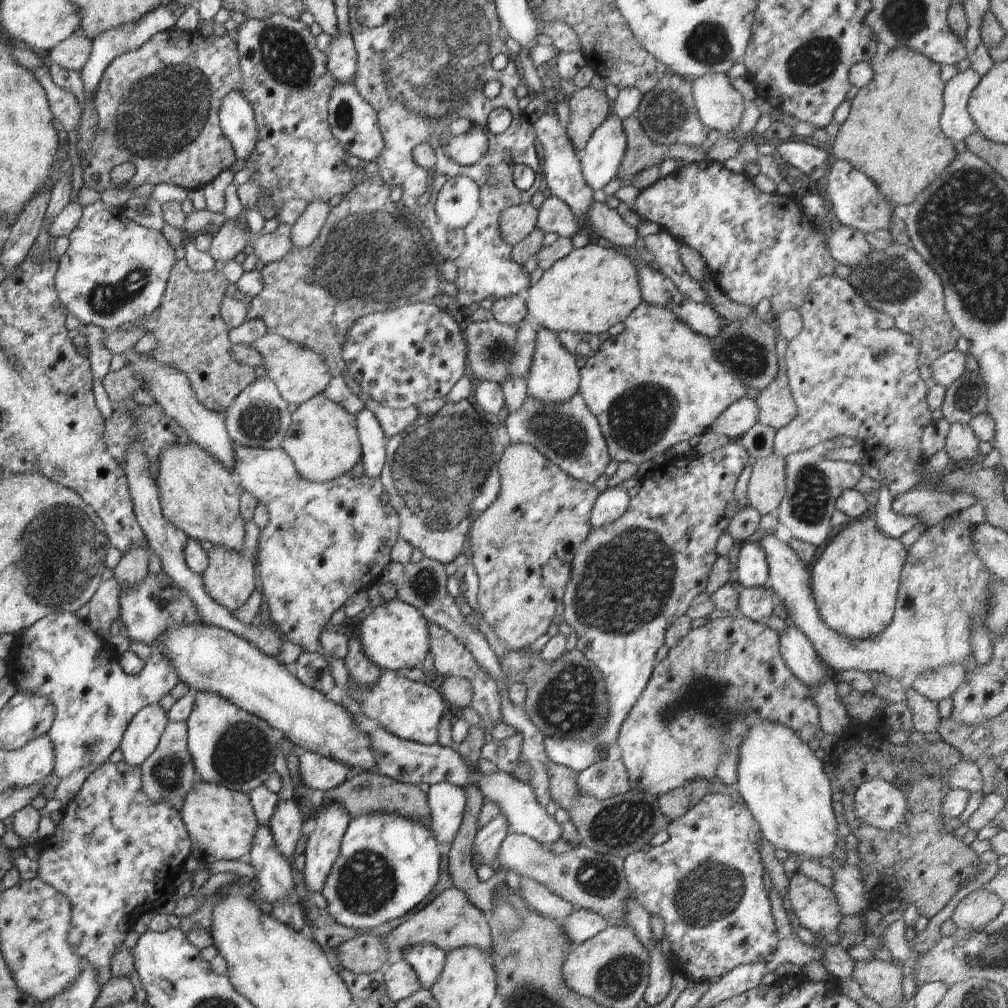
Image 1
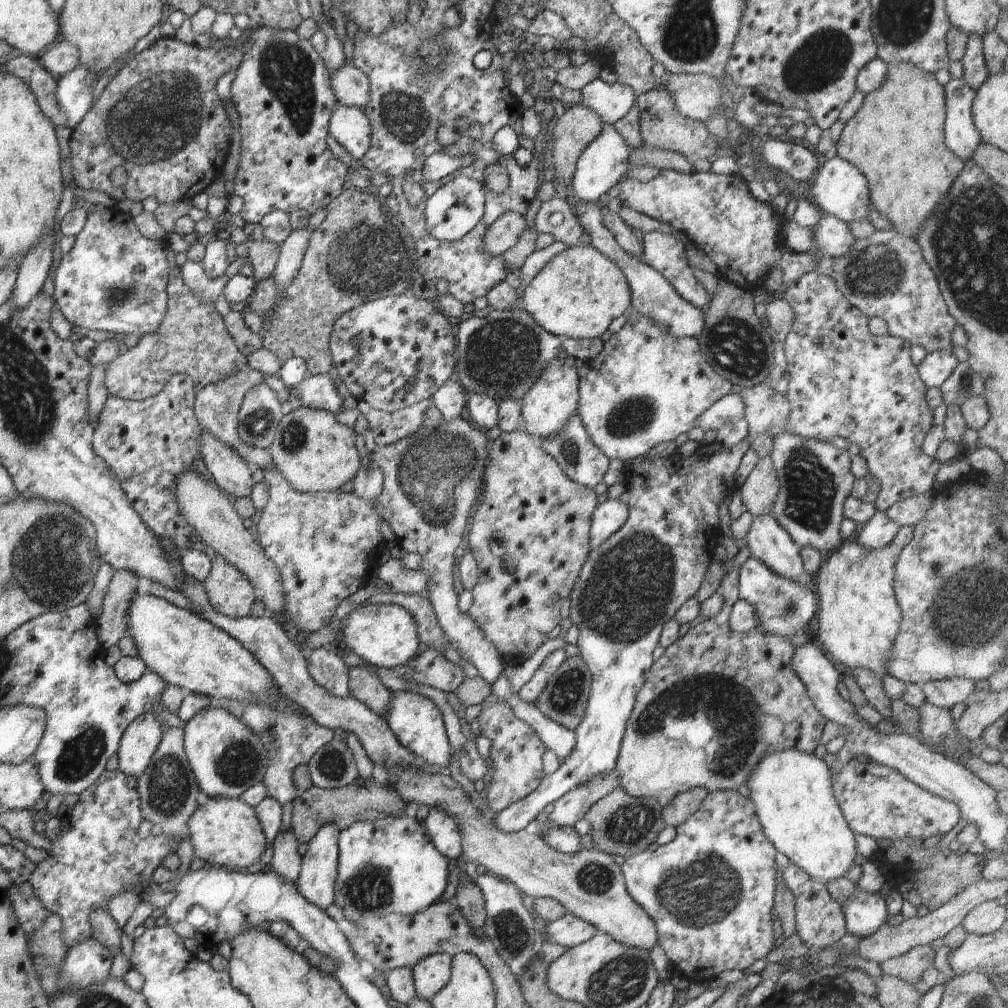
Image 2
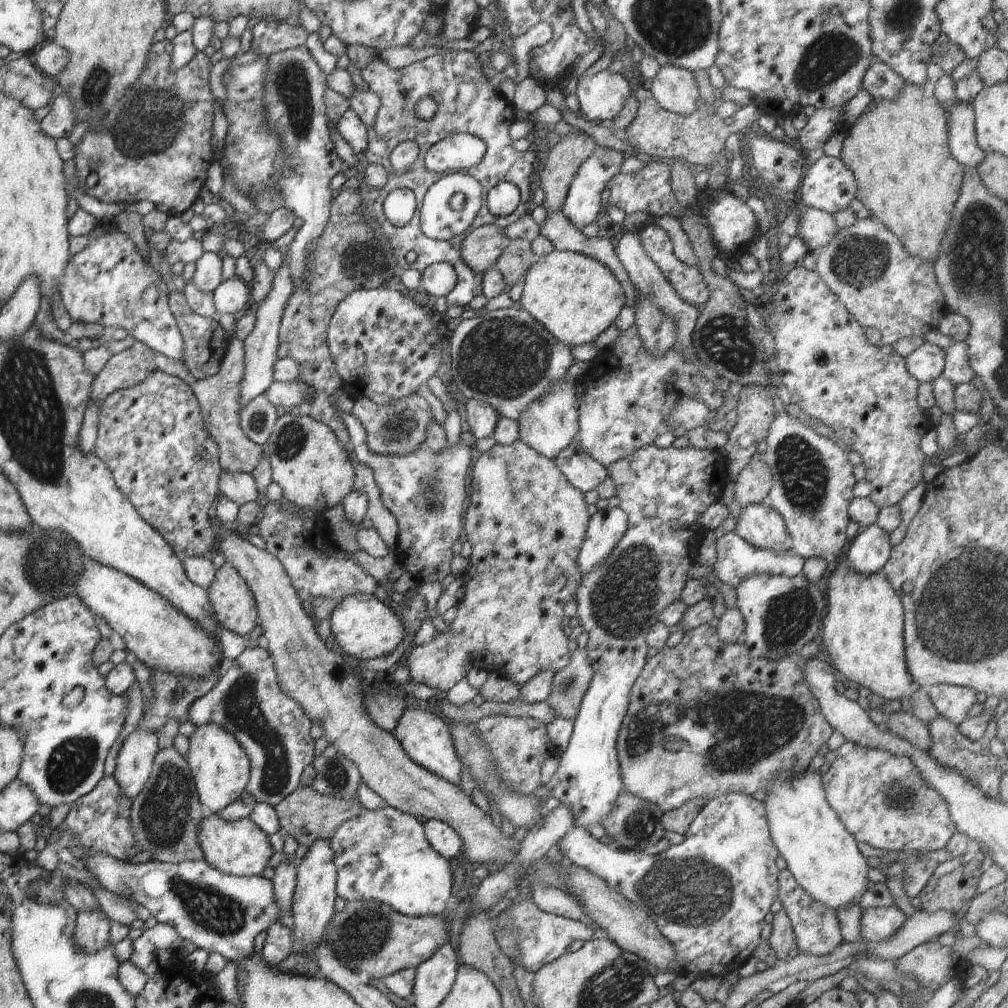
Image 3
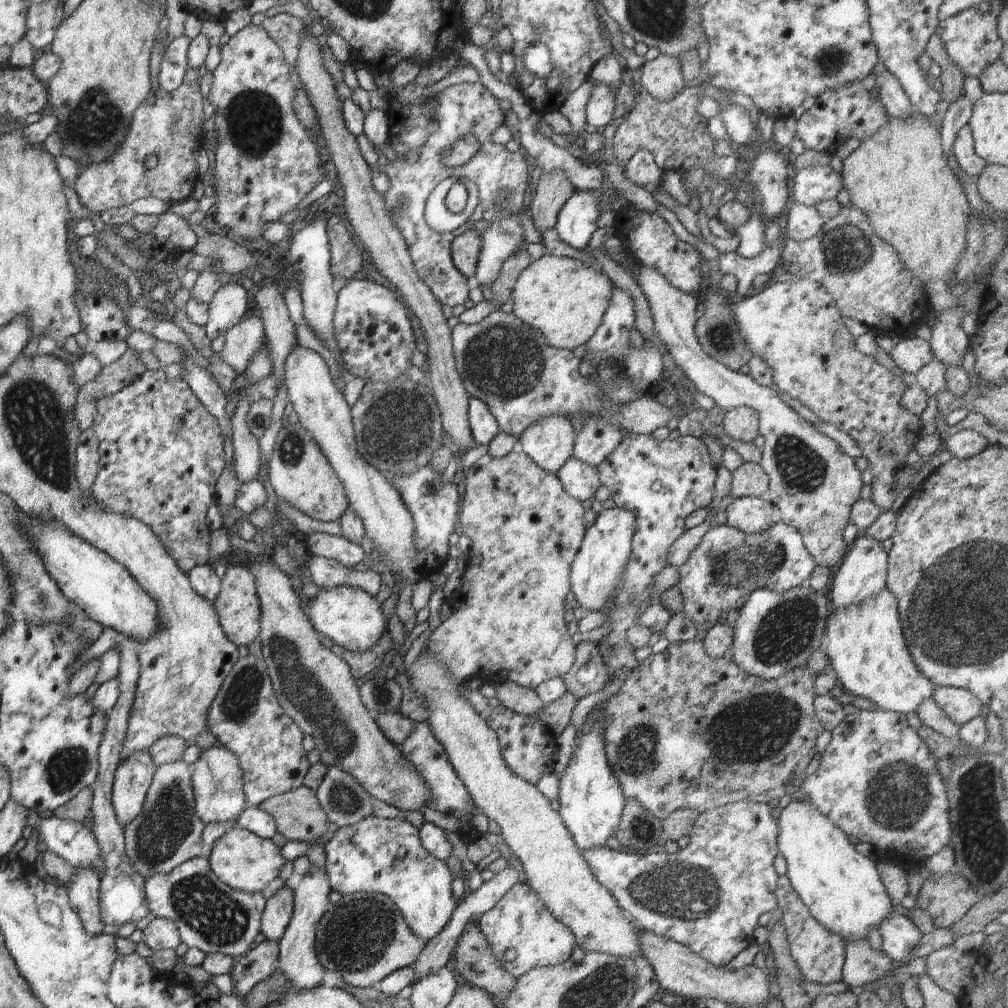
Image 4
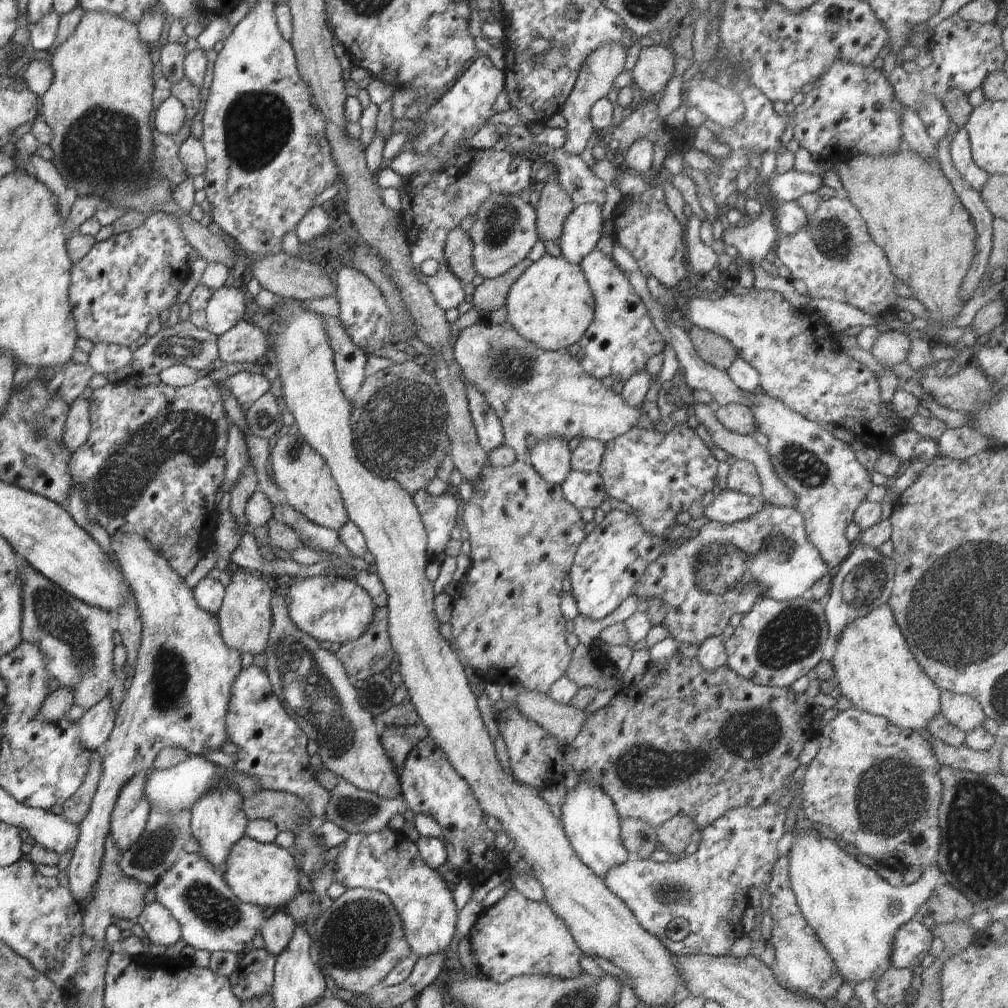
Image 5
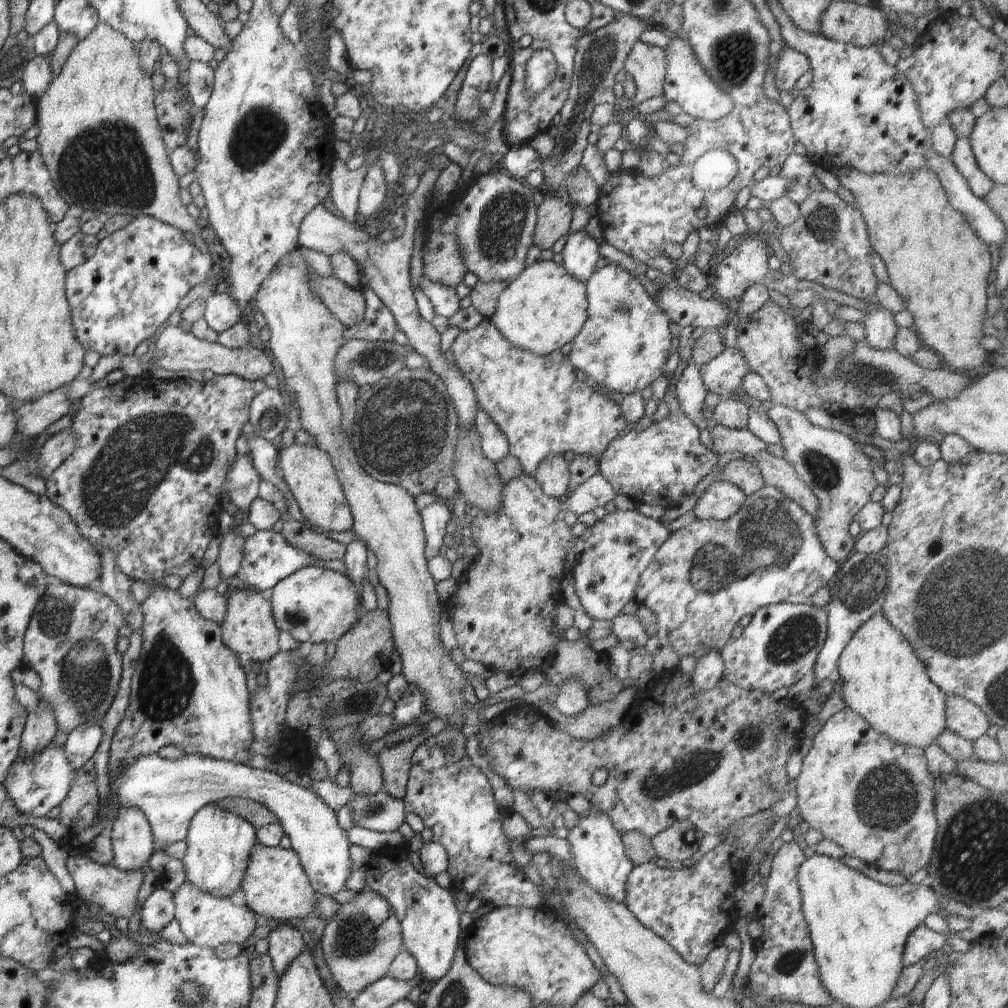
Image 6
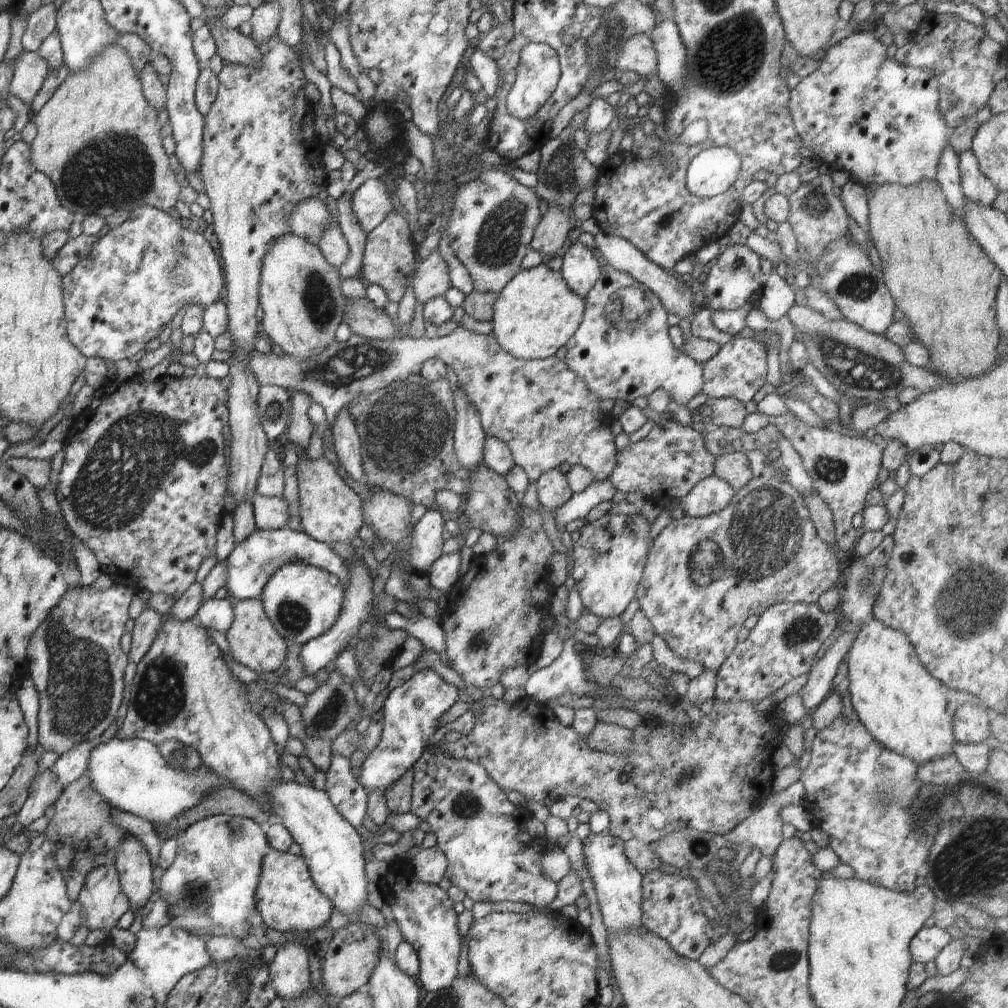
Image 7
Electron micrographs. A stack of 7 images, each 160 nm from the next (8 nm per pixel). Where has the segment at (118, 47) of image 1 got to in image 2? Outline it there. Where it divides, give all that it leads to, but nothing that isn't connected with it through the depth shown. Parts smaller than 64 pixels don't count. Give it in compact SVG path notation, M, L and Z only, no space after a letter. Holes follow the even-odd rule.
M80 64L58 78L56 100L64 114L64 127L74 129L89 111L96 80L95 70Z

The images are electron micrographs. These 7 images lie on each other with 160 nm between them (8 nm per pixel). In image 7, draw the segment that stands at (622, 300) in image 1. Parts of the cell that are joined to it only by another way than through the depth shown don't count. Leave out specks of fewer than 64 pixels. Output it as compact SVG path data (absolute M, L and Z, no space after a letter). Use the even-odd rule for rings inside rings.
M546 262L521 271L498 293L493 304L493 333L498 344L519 359L542 359L555 355L574 336L582 322L585 299L578 296L567 284L561 271L550 269Z

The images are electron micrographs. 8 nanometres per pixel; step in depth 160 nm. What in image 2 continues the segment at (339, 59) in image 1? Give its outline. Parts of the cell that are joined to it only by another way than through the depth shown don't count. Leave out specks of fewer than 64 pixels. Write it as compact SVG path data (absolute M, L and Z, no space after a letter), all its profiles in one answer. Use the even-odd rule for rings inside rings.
M344 61L331 73L331 85L338 103L364 108L369 101L369 80L354 63Z

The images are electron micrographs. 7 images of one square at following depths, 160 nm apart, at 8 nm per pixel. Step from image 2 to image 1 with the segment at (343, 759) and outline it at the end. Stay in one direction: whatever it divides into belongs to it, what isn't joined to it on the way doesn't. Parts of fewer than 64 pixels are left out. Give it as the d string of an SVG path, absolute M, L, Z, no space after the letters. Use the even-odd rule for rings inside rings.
M310 751L299 752L299 778L309 791L334 789L351 770L351 767L331 758Z

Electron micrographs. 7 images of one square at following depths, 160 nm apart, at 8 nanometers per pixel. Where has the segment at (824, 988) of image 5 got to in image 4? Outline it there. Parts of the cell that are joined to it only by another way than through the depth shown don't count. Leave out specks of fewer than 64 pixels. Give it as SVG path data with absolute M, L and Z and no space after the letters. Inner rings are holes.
M779 876L778 885L775 891L777 908L782 911L782 926L786 932L786 940L790 946L792 962L796 962L803 979L816 984L829 985L843 981L842 972L845 962L845 944L836 936L830 934L824 926L820 926L812 918L808 908L804 906L796 890L792 888L787 876Z

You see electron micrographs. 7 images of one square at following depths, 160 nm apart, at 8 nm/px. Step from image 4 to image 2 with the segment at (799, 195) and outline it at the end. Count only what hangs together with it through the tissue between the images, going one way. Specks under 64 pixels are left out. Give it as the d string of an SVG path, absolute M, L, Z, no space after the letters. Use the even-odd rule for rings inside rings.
M836 156L828 159L822 167L818 168L813 182L810 185L810 196L814 204L823 214L834 215L844 222L851 223L868 218L868 212L874 209L869 197L868 181L862 171L851 162Z

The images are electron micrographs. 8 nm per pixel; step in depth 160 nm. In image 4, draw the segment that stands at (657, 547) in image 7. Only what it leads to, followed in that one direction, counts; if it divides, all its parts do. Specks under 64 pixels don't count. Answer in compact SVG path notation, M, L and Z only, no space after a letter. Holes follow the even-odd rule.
M777 518L775 522L764 532L746 534L742 530L730 526L712 526L706 532L702 541L690 554L690 558L679 567L680 580L673 587L680 590L683 597L682 612L686 614L692 624L696 624L696 630L710 630L718 624L719 618L727 616L732 609L742 609L748 602L750 594L758 588L766 588L772 592L786 592L798 586L804 586L807 580L816 570L816 562L808 550L804 548L800 532Z

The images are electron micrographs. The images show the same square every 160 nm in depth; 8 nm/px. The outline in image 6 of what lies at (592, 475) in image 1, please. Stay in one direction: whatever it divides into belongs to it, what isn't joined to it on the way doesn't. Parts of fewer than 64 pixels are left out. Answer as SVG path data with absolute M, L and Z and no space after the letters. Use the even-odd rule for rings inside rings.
M600 473L573 489L569 488L565 495L566 500L562 503L564 508L577 516L595 511L598 506L605 506L616 496L615 490Z

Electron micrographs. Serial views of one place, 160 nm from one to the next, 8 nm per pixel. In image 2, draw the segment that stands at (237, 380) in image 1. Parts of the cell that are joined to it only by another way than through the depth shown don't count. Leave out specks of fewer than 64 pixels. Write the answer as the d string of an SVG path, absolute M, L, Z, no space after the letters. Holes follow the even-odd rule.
M180 267L169 271L167 295L167 309L155 333L140 337L135 347L108 364L105 387L109 396L141 401L160 394L167 380L177 374L188 375L198 394L205 386L225 379L245 362L245 356L236 348L223 324L222 315L214 310L214 305L204 302L187 287Z

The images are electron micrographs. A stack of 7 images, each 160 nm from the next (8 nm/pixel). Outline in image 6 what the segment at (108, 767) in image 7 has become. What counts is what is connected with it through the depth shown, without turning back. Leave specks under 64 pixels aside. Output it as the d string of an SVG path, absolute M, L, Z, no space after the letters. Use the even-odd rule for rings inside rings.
M196 753L176 760L163 759L153 754L138 757L126 767L121 767L112 788L120 805L136 807L148 819L155 840L149 866L155 873L157 886L172 894L187 880L185 868L181 860L170 858L161 848L184 841L192 817L203 806L234 797L265 804L277 816L316 893L328 896L345 889L346 880L350 877L351 842L346 831L338 825L336 812L312 790L299 787L274 771L255 769Z

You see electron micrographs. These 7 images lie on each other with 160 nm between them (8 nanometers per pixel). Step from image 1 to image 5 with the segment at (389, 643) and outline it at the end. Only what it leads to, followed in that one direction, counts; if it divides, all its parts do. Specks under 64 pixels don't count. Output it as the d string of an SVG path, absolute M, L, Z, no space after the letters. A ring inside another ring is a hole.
M322 574L302 577L288 590L281 593L289 610L291 621L302 632L318 642L349 643L358 640L370 626L376 607L372 597L352 579L340 574Z

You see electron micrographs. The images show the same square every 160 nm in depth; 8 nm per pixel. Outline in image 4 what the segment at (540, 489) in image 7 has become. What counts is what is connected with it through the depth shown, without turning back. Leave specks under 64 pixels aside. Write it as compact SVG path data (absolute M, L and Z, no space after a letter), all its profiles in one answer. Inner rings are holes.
M554 414L532 422L520 436L517 448L540 469L556 475L572 457L575 436L570 419Z

